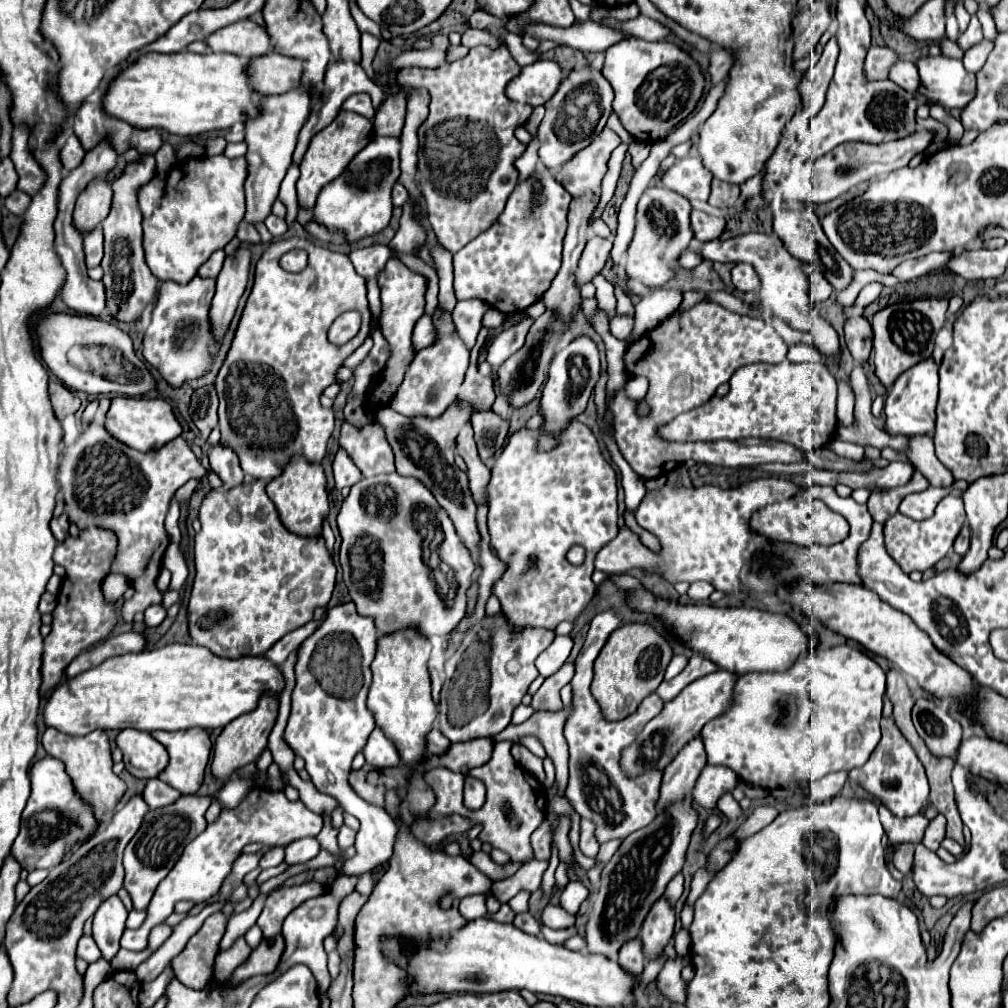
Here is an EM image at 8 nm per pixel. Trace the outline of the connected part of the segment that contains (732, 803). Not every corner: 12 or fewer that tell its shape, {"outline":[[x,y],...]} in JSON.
{"outline":[[731,793],[721,797],[717,803],[727,819],[741,823],[745,817],[741,805]]}

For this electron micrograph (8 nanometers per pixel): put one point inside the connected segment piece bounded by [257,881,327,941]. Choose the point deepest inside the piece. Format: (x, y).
(280, 903)

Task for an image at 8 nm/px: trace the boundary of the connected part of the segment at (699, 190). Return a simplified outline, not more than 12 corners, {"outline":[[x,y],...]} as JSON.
{"outline":[[699,157],[679,159],[663,187],[707,201],[713,175]]}

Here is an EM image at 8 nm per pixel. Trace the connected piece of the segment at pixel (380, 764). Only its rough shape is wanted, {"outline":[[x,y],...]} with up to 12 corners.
{"outline":[[377,727],[363,749],[375,769],[401,763],[395,743]]}

